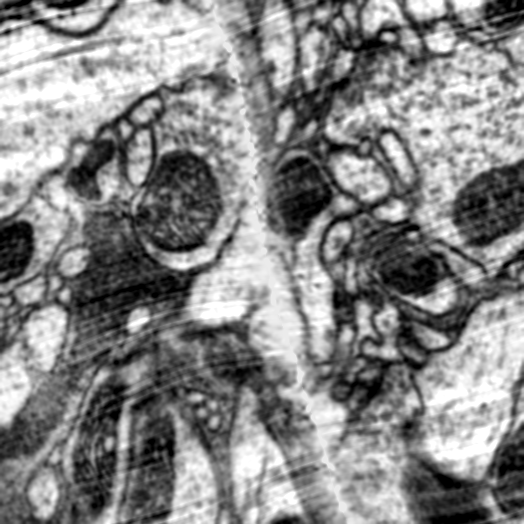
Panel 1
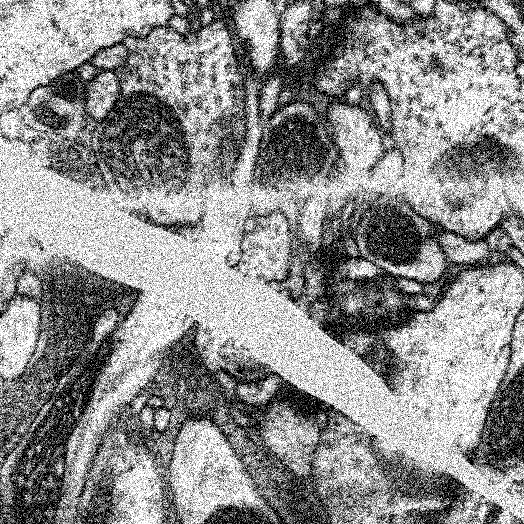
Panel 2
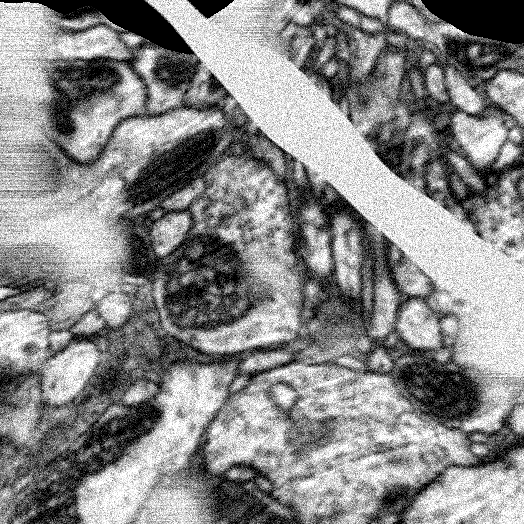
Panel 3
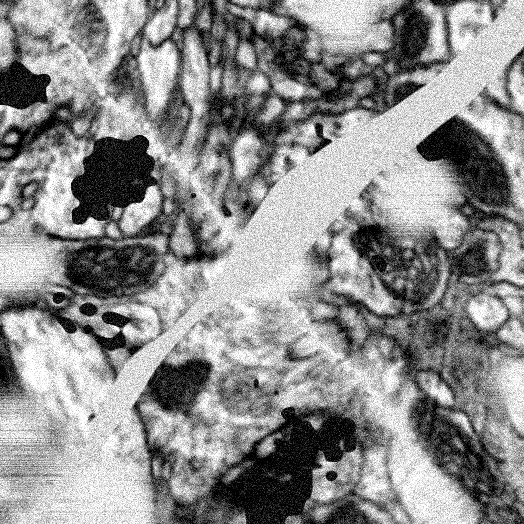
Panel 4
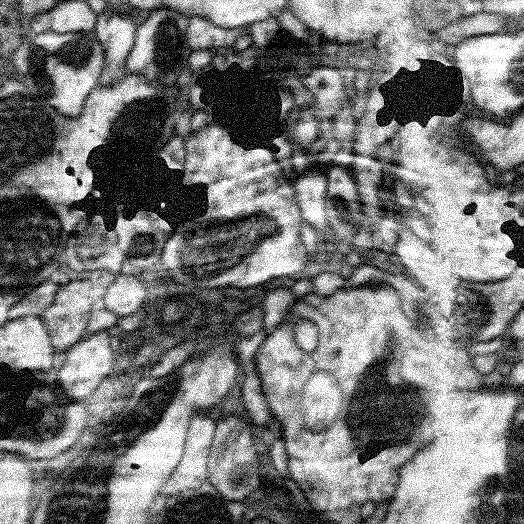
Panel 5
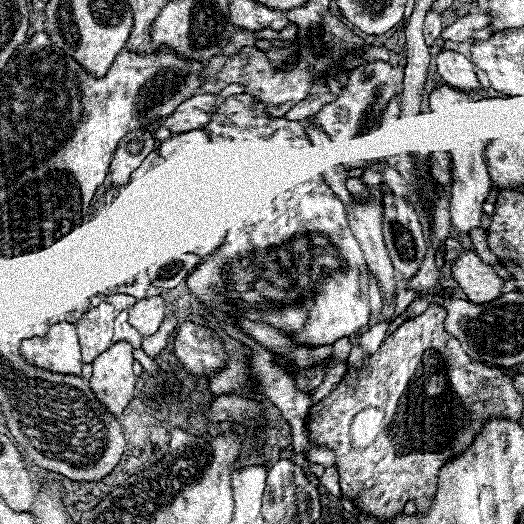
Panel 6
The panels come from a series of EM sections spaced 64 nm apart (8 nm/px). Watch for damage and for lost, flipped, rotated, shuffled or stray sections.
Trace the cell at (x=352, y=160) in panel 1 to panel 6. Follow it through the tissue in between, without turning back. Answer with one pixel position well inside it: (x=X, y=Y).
(x=486, y=289)

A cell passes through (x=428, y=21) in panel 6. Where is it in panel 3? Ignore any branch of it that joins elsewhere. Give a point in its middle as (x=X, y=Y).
(x=435, y=83)

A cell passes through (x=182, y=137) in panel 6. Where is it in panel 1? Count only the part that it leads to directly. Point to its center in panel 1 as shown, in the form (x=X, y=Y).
(x=138, y=157)

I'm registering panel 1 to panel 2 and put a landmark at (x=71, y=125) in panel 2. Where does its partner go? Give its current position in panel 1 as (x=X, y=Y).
(x=114, y=195)

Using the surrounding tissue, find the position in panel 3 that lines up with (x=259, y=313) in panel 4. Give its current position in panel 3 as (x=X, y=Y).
(x=336, y=384)

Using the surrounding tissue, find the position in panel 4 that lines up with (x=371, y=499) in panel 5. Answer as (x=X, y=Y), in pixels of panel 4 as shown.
(x=165, y=460)

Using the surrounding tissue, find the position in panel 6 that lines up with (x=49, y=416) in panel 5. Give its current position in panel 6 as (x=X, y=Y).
(x=82, y=430)

